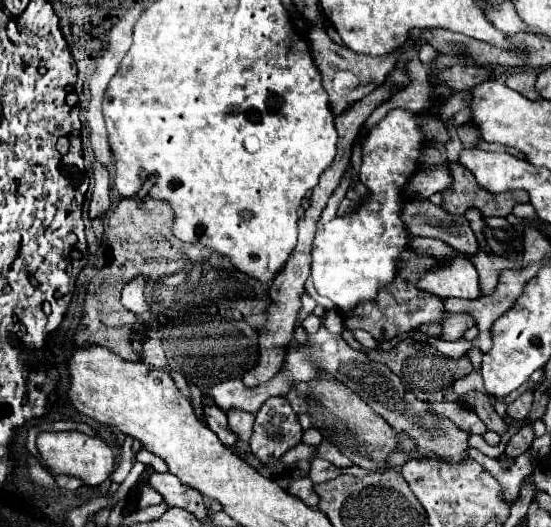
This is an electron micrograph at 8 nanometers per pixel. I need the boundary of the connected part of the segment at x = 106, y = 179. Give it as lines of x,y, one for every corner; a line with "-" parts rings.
94,163
94,179
96,185
90,199
90,219
104,217
110,211
110,175
100,163

